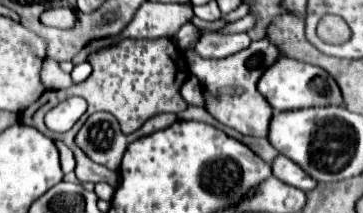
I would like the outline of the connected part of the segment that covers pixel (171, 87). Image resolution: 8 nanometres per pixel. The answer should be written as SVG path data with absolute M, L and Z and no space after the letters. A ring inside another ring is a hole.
M167 37L161 39L121 39L115 45L103 47L95 53L91 53L87 57L87 63L91 63L93 71L91 75L83 81L67 87L63 90L47 90L41 99L31 105L29 109L25 109L21 113L21 121L25 125L31 125L35 129L39 129L43 135L51 137L51 139L61 139L73 153L75 153L75 175L81 183L99 183L105 181L111 187L117 187L119 183L119 173L117 171L109 171L103 165L97 165L95 161L91 161L85 153L79 151L79 147L75 145L75 133L81 129L85 121L95 111L109 111L117 117L121 131L123 133L133 133L137 131L149 117L157 115L157 113L179 113L183 111L183 107L187 107L187 103L183 101L179 87L184 83L191 74L183 55L175 47L175 43ZM71 95L79 95L86 99L88 108L80 120L66 133L53 133L45 127L43 117L49 109L53 109L57 103L61 103L63 99L71 97Z

